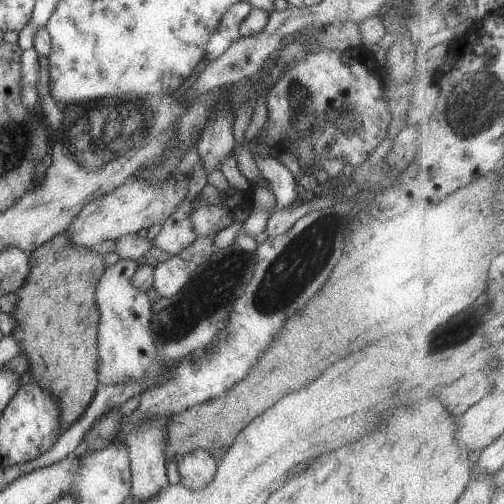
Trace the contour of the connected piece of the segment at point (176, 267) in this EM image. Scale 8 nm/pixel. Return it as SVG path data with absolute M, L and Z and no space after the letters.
M173 255L169 260L157 263L154 266L154 281L152 288L158 297L170 297L181 290L189 280L192 272L190 264L181 257Z

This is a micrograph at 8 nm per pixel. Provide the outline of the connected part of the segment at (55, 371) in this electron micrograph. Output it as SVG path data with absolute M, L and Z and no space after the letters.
M59 233L30 251L28 259L30 271L21 288L15 292L17 307L10 315L15 318L16 328L10 335L19 342L20 353L29 362L28 371L33 376L31 381L47 389L58 400L60 427L65 430L84 411L99 385L96 375L96 324L99 311L94 294L97 279L105 268L103 255L92 248L77 247L67 235Z

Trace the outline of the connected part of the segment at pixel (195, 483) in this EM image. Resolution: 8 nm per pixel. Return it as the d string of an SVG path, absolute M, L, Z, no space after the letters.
M193 449L176 464L179 484L192 491L201 490L214 477L216 462L210 451Z

